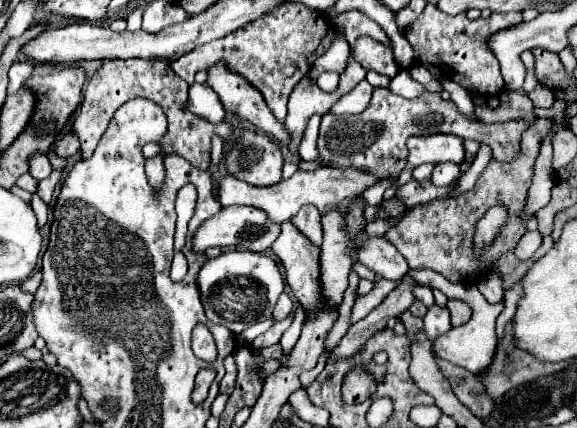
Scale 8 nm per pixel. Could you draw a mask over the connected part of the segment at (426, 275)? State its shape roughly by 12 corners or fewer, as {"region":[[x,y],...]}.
{"region":[[409,269],[419,285],[473,309],[465,325],[433,341],[433,349],[473,375],[493,363],[495,319],[475,285],[451,283],[431,269]]}

